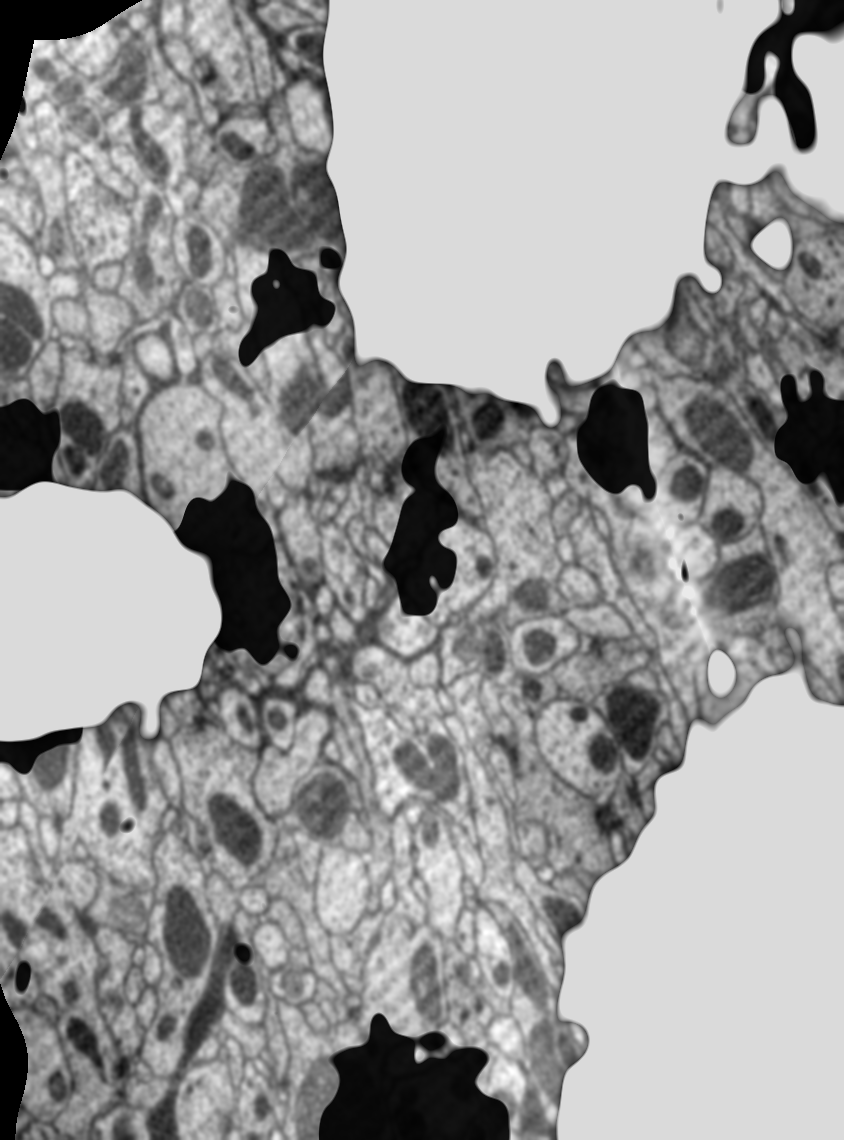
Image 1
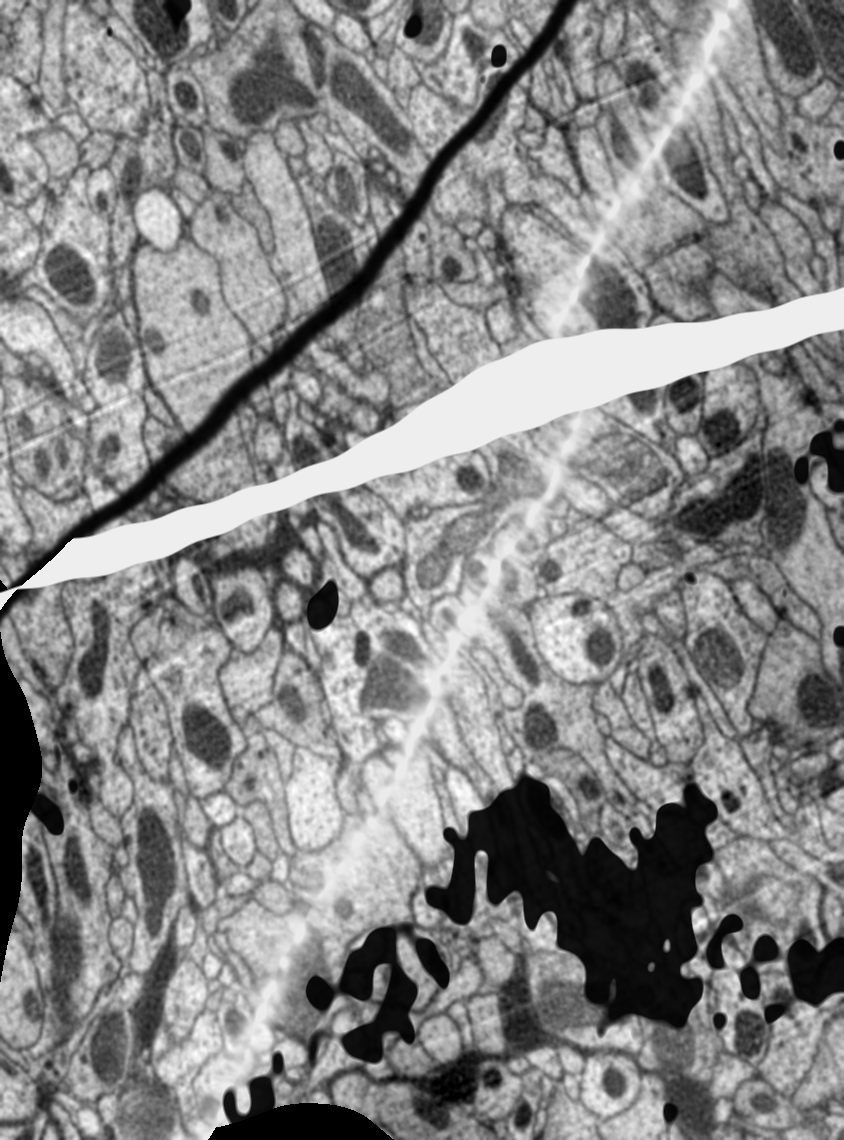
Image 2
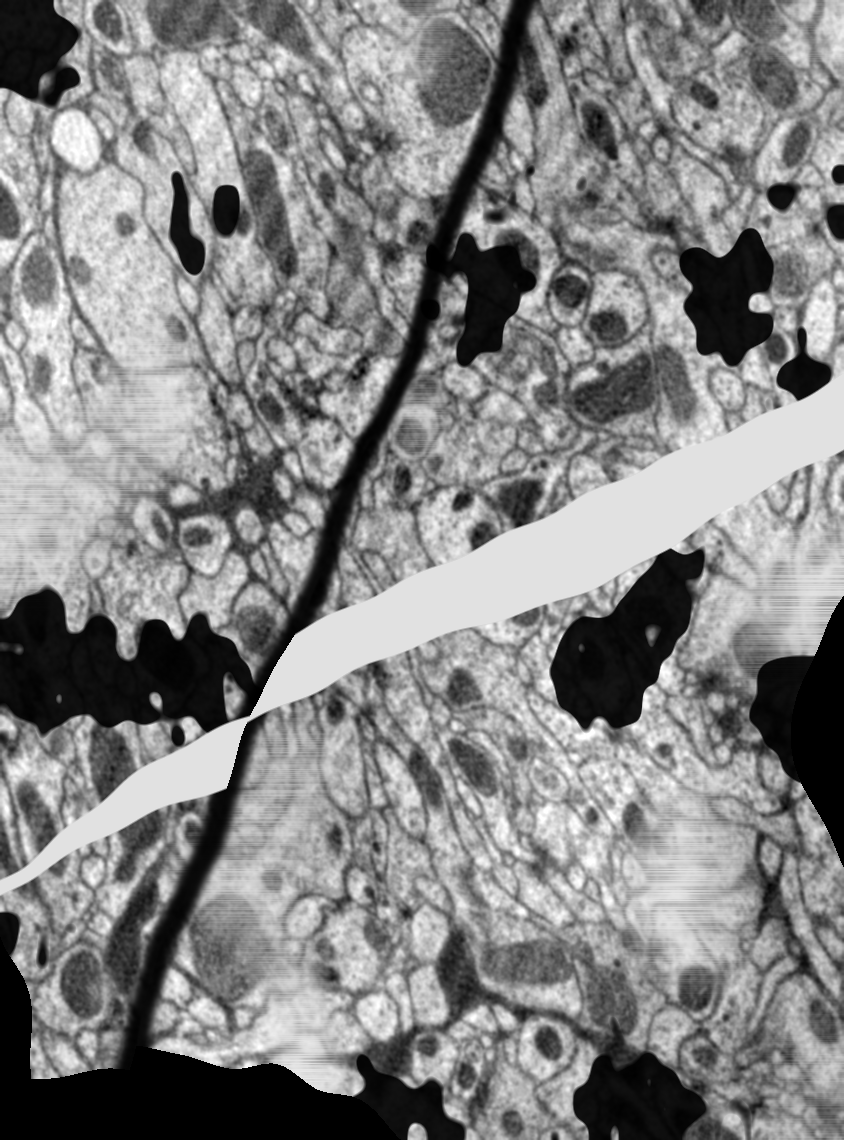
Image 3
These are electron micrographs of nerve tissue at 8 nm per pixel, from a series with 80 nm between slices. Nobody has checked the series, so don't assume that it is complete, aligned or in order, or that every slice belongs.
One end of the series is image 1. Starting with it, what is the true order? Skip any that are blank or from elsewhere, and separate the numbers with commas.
1, 3, 2

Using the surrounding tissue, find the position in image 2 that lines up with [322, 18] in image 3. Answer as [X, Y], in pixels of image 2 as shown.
[390, 81]

